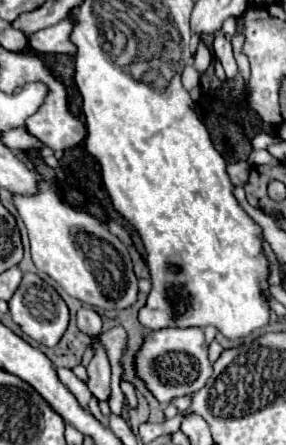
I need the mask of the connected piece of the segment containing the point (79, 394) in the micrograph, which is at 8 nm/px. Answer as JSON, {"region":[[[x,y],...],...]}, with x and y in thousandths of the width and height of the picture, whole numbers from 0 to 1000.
{"region":[[[210,825],[210,829],[196,829],[196,838],[203,838],[203,852],[231,865],[231,874],[238,874],[266,897],[273,897],[280,915],[287,915],[294,924],[308,924],[308,901],[315,901],[322,883],[315,883],[315,874],[301,870],[301,861],[280,856],[280,852],[245,834],[245,829]]]}

